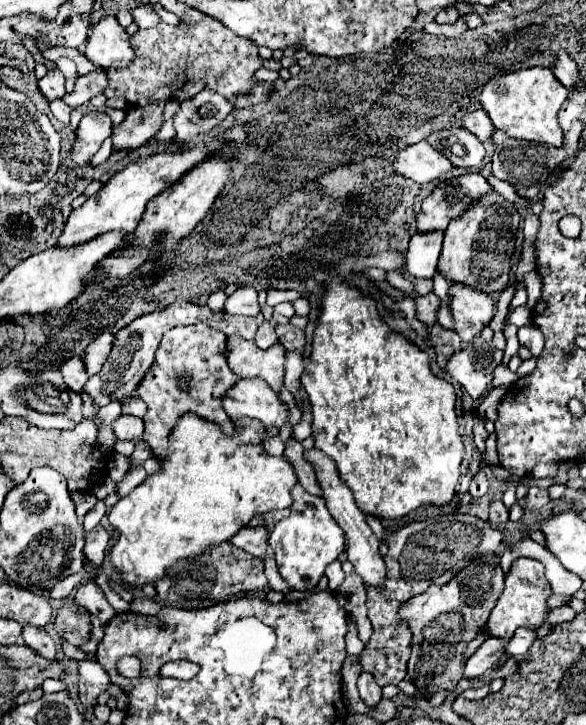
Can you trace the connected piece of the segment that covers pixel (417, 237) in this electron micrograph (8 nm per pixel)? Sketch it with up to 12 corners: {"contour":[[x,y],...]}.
{"contour":[[443,232],[413,234],[407,270],[415,278],[433,278]]}

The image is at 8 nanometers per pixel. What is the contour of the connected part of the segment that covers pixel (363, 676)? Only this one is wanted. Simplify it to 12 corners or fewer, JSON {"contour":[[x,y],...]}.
{"contour":[[367,672],[359,674],[361,700],[371,708],[381,700],[381,688]]}

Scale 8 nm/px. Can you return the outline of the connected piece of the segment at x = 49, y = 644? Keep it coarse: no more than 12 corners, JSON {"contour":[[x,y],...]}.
{"contour":[[23,628],[23,638],[37,654],[55,660],[55,642],[45,630]]}

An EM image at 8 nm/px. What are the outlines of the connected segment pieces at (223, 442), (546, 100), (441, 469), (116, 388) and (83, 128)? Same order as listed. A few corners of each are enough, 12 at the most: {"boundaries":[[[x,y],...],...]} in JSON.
{"boundaries":[[[195,414],[109,514],[121,580],[145,586],[293,504],[295,470]],[[549,68],[493,78],[479,100],[511,138],[563,144],[569,90]],[[341,276],[301,374],[361,512],[453,500],[455,390]],[[177,300],[115,334],[87,380],[97,406],[133,394],[173,326],[203,324],[253,340],[255,318]],[[103,110],[81,118],[71,166],[85,166],[111,136]]]}

